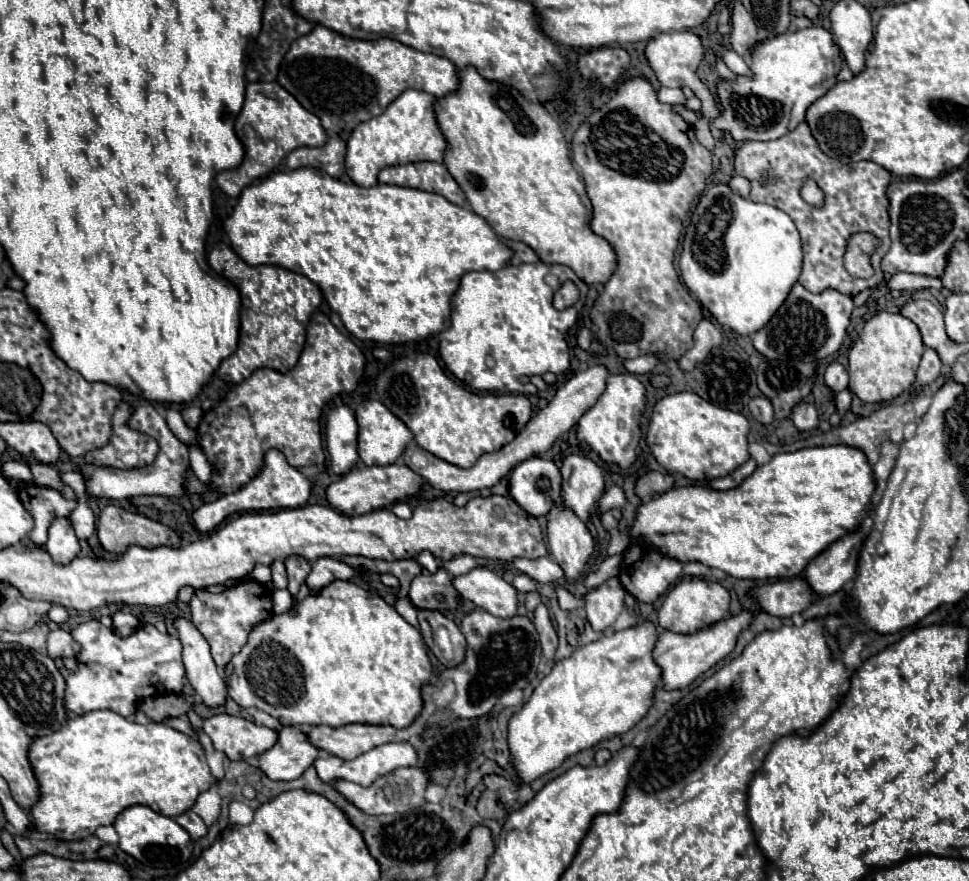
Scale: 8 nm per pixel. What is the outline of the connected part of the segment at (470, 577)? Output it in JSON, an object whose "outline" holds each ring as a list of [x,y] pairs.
{"outline":[[[473,569],[453,579],[453,587],[465,599],[477,607],[489,611],[495,617],[507,619],[517,613],[517,591],[501,575],[491,569]]]}

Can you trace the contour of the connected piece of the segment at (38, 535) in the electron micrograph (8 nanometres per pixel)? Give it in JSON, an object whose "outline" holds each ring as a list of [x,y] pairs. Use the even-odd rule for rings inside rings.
{"outline":[[[21,485],[19,499],[35,521],[31,531],[31,541],[35,545],[45,545],[47,541],[47,519],[69,517],[69,513],[77,507],[77,501],[65,499],[61,491],[39,485]]]}

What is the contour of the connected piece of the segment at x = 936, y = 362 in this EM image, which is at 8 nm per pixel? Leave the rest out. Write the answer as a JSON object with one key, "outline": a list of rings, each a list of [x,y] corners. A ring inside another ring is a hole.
{"outline":[[[927,347],[925,353],[923,353],[923,359],[921,359],[921,365],[919,365],[919,371],[917,371],[917,383],[915,383],[915,389],[919,391],[921,385],[927,385],[927,383],[933,383],[939,375],[941,375],[941,359],[937,355],[935,349]]]}

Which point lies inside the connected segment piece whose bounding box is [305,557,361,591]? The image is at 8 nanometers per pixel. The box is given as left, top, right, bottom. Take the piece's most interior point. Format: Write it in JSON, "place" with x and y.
{"place":[327,569]}

